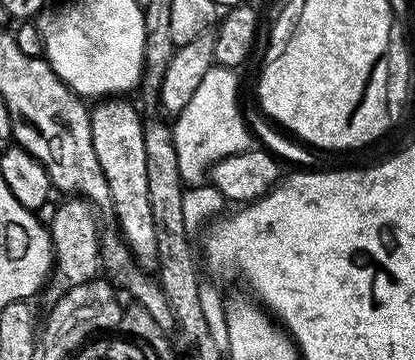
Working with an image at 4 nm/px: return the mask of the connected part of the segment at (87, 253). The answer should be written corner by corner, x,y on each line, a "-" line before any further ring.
65,199
58,204
55,217
47,226
49,238
53,244
52,281
47,289
50,302
59,300
72,285
94,280
102,268
101,239
103,233
102,230
97,230
97,217
93,212
95,212
94,206
88,200

